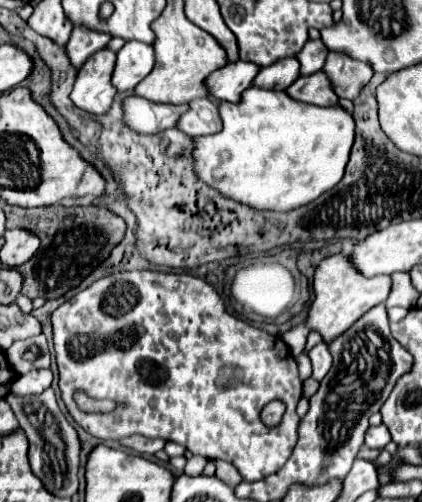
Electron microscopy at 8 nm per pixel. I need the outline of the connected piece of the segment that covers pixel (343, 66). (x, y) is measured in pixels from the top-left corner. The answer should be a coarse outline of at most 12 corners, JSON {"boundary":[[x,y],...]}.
{"boundary":[[343,52],[322,69],[339,98],[353,100],[373,70]]}

